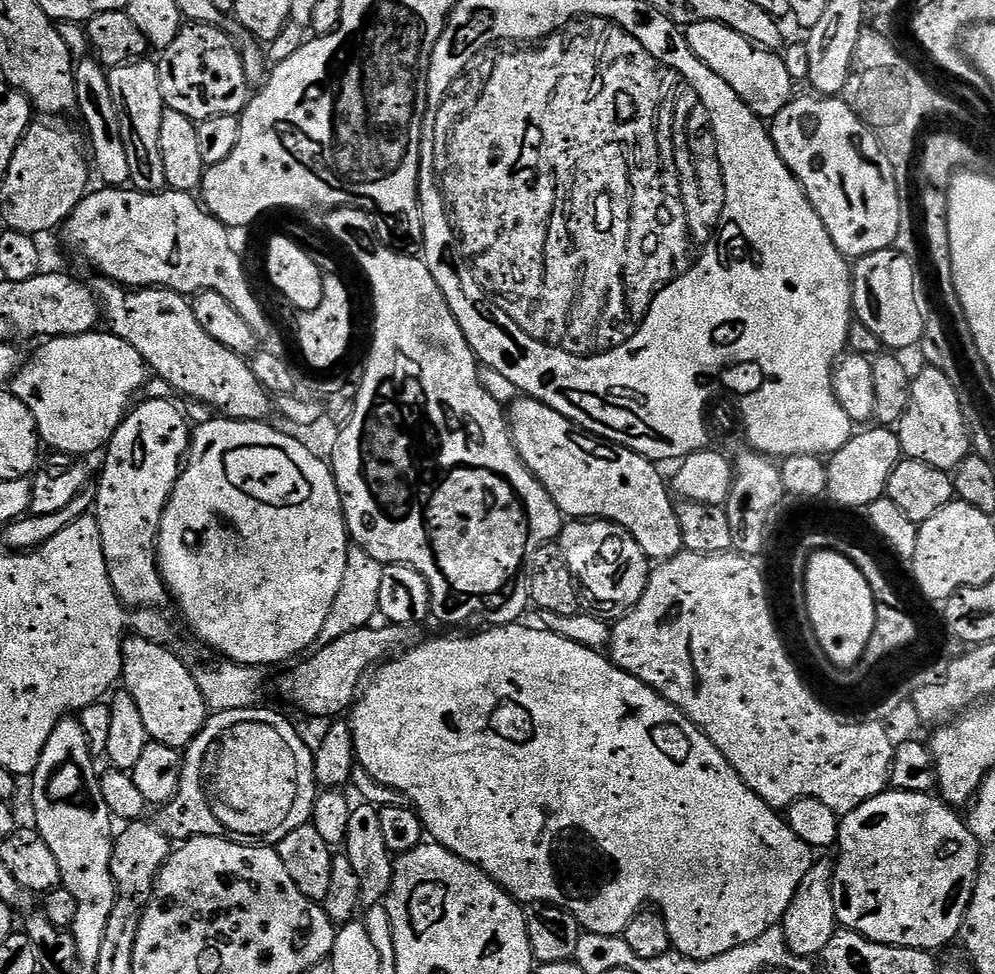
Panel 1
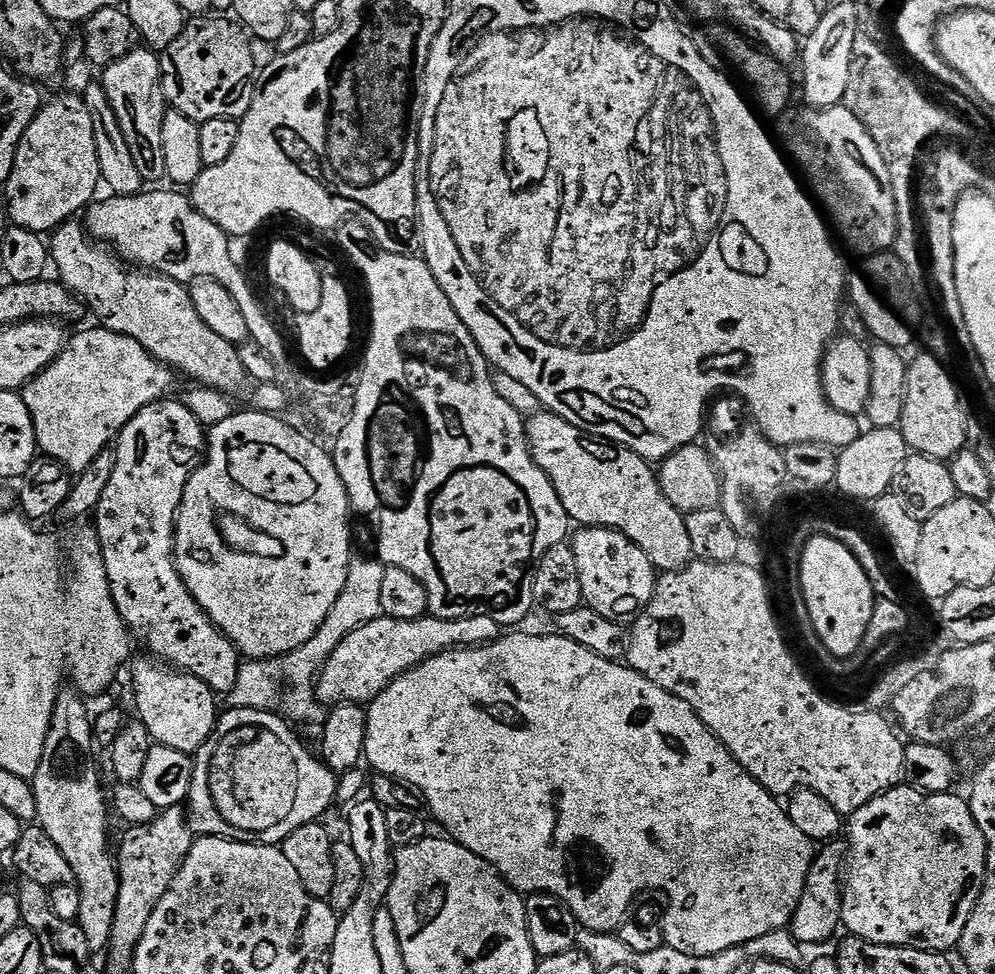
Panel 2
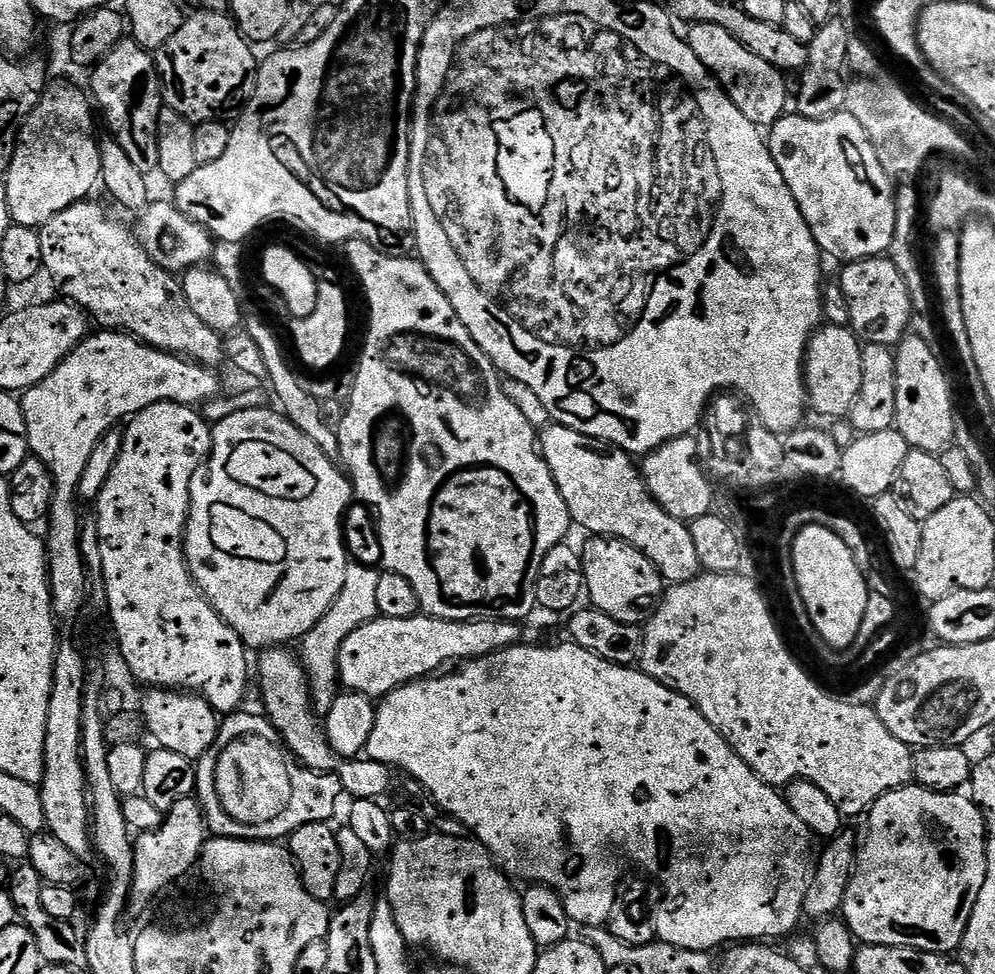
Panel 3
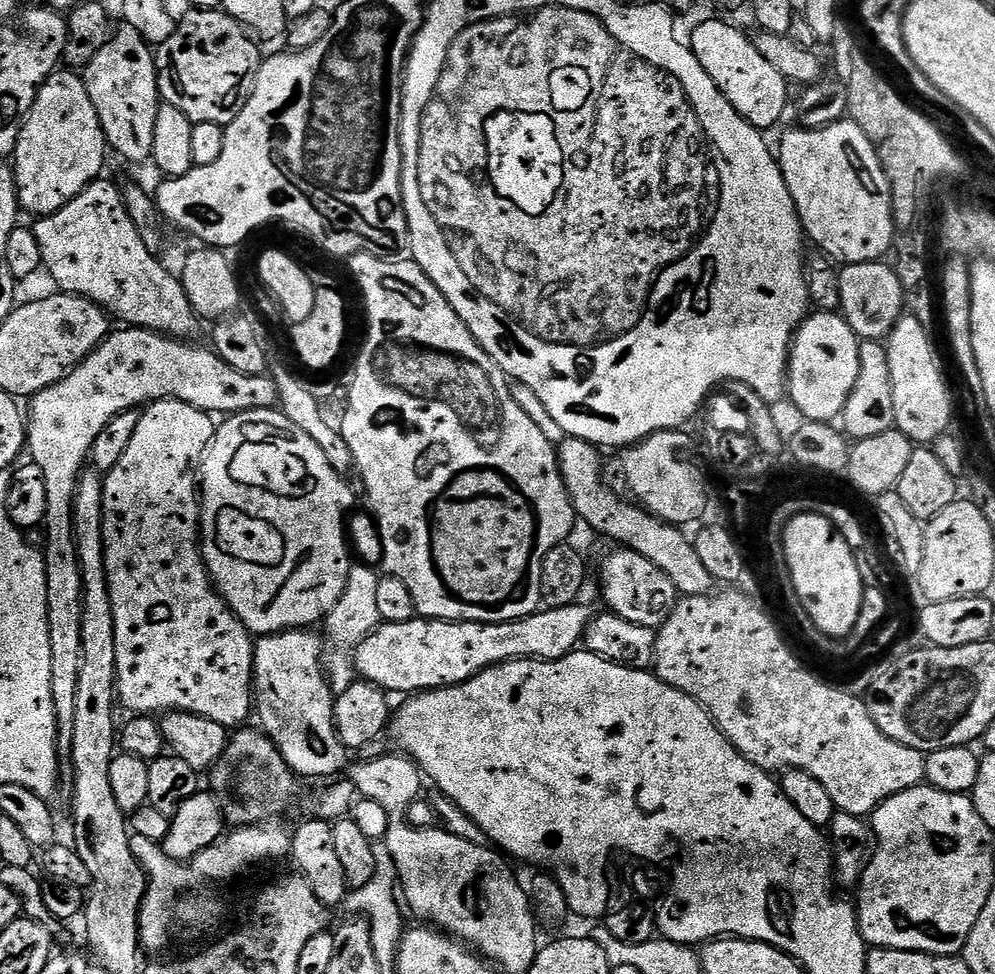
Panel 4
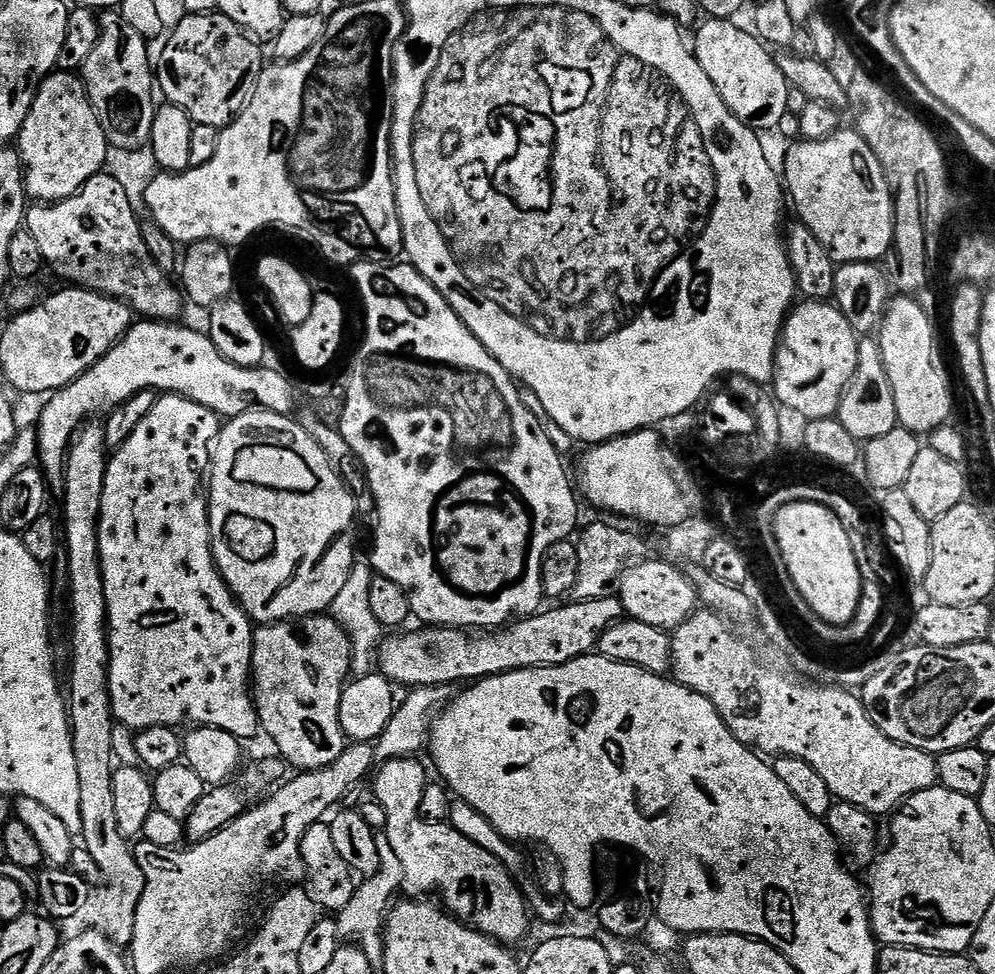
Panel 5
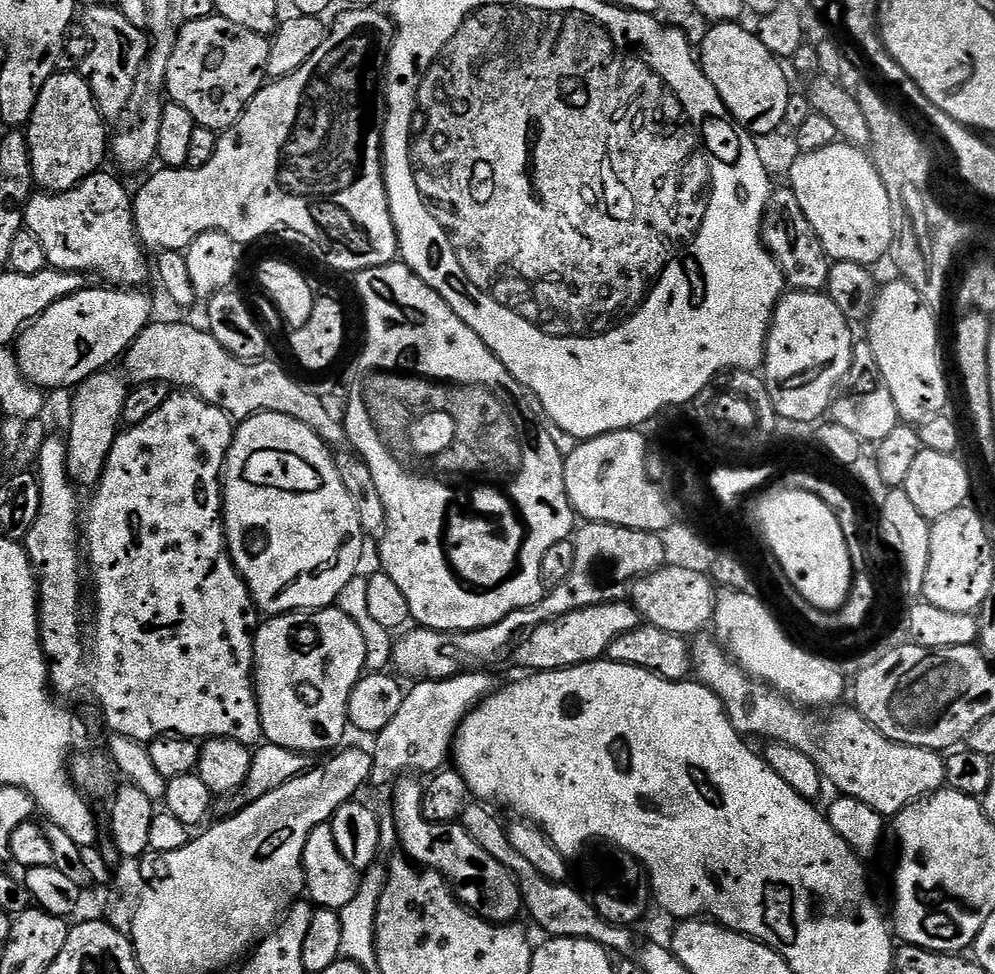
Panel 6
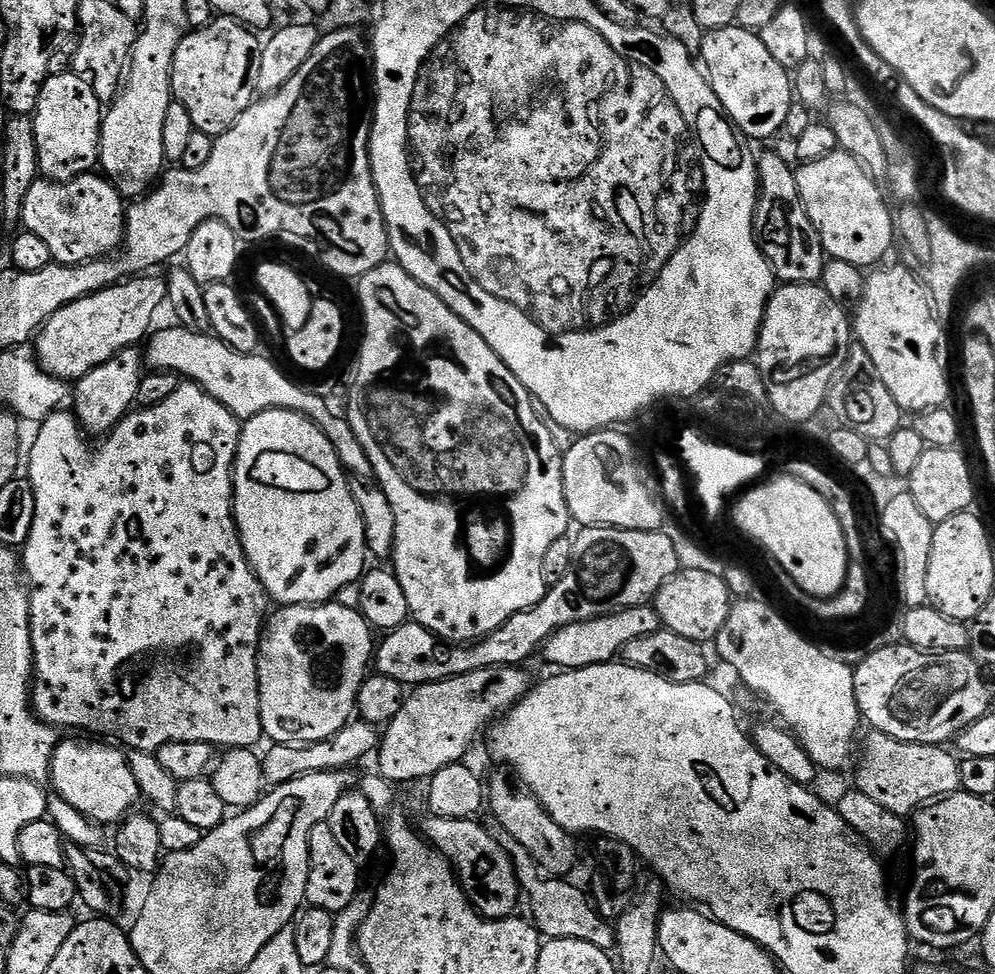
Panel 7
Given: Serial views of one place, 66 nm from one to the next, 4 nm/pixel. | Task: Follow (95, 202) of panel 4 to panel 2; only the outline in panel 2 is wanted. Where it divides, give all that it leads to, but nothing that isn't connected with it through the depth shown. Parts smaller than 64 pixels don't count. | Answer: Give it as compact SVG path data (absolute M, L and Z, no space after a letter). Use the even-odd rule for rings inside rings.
M80 222L61 224L50 236L50 264L63 284L85 309L96 315L95 323L114 334L122 334L126 338L134 338L138 346L147 350L158 363L172 369L173 373L189 376L193 385L201 388L213 388L216 392L236 394L246 381L246 373L242 366L240 349L235 344L226 342L219 334L214 334L202 318L198 318L198 310L192 305L191 291L185 285L165 276L157 276L155 272L137 270L127 263L121 262L116 253L103 243L89 236L85 225Z

